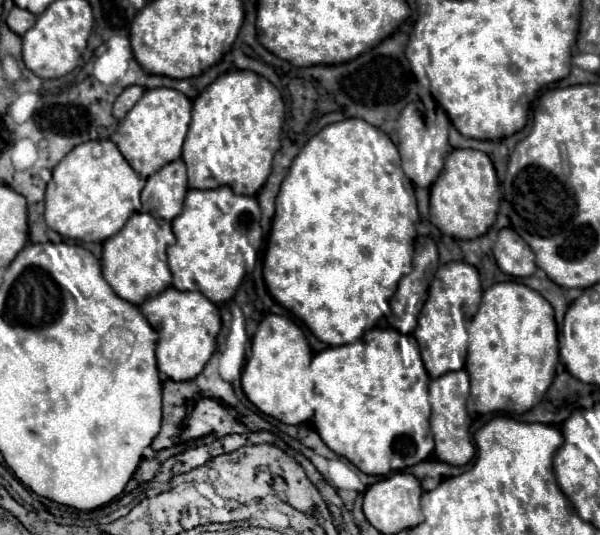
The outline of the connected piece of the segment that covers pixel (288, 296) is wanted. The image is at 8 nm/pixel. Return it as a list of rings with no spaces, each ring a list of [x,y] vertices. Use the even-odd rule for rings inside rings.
[[[359,118],[329,124],[303,146],[281,182],[275,198],[269,246],[263,259],[265,284],[271,296],[301,318],[321,342],[329,346],[351,344],[363,332],[371,330],[379,318],[391,314],[389,298],[395,294],[403,274],[411,272],[418,221],[414,186],[403,174],[398,148],[391,138]]]

